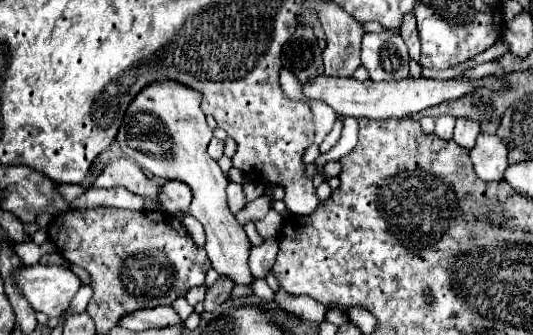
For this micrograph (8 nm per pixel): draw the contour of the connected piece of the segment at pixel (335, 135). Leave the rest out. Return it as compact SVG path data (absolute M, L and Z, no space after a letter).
M336 121L336 125L334 125L334 129L328 133L328 137L320 143L320 153L326 153L326 151L330 151L336 143L338 143L338 139L340 139L340 133L342 133L342 121Z

